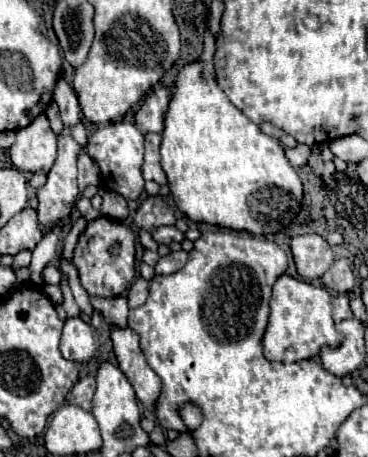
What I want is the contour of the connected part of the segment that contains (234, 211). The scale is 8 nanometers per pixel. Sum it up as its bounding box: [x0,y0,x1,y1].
[161,34,303,236]

